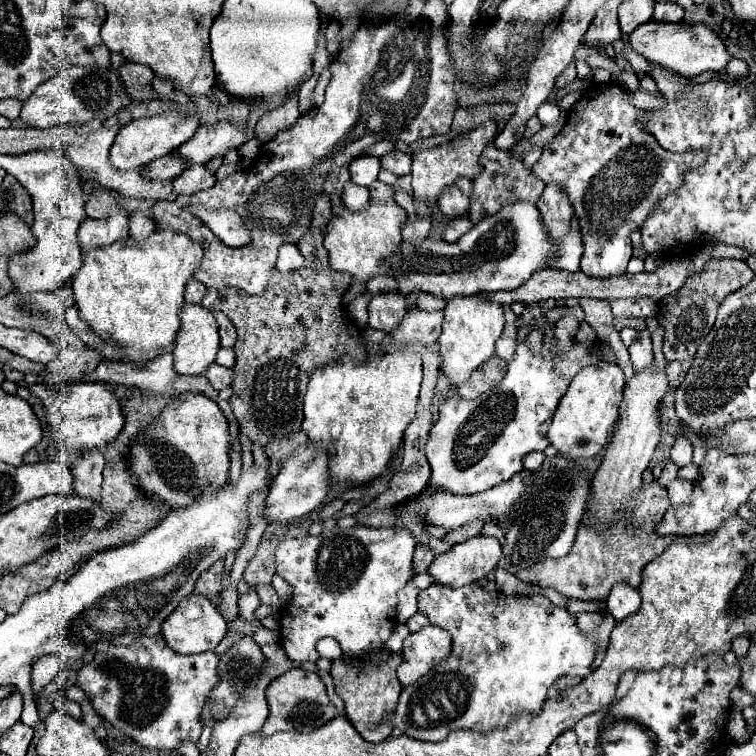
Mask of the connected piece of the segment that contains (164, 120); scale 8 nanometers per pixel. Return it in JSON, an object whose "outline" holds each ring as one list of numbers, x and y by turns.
{"outline":[[179,112,133,120,121,128,121,134,117,134,113,150,111,150,111,162,113,162,113,166,117,166,117,170,131,170,131,168,145,166,165,154,171,154,181,144,191,140,193,134,199,130,199,126,201,126,201,122,197,116,179,114]]}

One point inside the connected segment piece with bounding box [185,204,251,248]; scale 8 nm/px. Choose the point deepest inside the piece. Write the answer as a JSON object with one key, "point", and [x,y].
{"point":[227,225]}

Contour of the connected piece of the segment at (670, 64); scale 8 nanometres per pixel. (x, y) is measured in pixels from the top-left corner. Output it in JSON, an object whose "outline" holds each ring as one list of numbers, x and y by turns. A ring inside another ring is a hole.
{"outline":[[645,22,633,30,629,36,631,48,647,58,649,62,661,64,685,78,699,76,701,72,721,72,727,68,729,60,733,58,721,38,705,24,663,24,663,22]]}

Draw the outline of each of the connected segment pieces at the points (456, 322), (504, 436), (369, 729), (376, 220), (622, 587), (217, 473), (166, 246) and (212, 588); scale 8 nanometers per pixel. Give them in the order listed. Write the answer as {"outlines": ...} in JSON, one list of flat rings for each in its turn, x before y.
{"outlines":[[[457,296,447,302,443,332,439,336,439,354,443,360,441,372,449,378,451,386,467,380,473,370,477,370,483,362,487,362,495,354,495,342,503,332,503,324,505,324,503,306,493,304,487,298]],[[543,336,541,344,537,346,533,346,525,338,517,340,515,356,513,360,507,362,505,378,495,388,477,396,475,400,453,396,439,406,437,424,433,424,429,432,429,442,425,446,429,464,431,464,431,486,449,490,453,494,479,494,519,474,523,470,523,458,527,454,545,452,545,448,549,446,547,436,541,434,541,426,553,416,559,400,565,396,569,382,579,372,579,368,595,364,595,362,613,362,613,356,605,354,603,348,605,348,603,342,595,342,595,344,573,342,571,348,561,354,557,350,555,338]],[[377,648,367,656,359,656,359,658,341,656,331,664,329,674,333,678,335,692,345,702,345,716,367,742,377,744,377,742,383,742,387,736,391,736,393,726,387,724,383,718,385,714,395,710,401,694,401,684,395,676,401,660,403,660,401,654,395,654,387,648]],[[362,186,361,188,367,190,367,198,369,198,371,206,351,212,349,208,345,208,343,200,341,200,342,204,337,202,337,206,333,208,333,218,327,224,325,250,329,252,329,262,331,262,333,270,347,272,355,280,369,280,373,276,385,274,383,260,389,258,393,254,393,250,397,250,397,246,401,244,401,226,403,226,407,214,393,200,379,202,379,204,373,202,368,188]],[[621,582,621,584,615,584,609,598,607,598,607,610,613,614,613,618,617,622,621,622,623,618,635,614,641,606,641,596,639,596,639,590]],[[181,394,157,420,141,428,129,446,129,466,139,488,157,494,171,508,191,506,201,490,219,488,229,480,229,424,219,406,203,394]],[[155,230,149,238,141,242,135,242,133,238,125,238,103,248,85,250,83,258,85,262,73,278,75,304,79,308,79,316,101,338,117,340,125,350,129,350,129,354,153,352,175,340,185,284,193,276,193,272,197,270,203,258,203,248,199,242,191,240,187,234,181,234,177,230]],[[215,562,209,570,201,572,201,578,197,578,195,592,203,596,213,596,219,590,219,578,223,574,223,562]]]}

